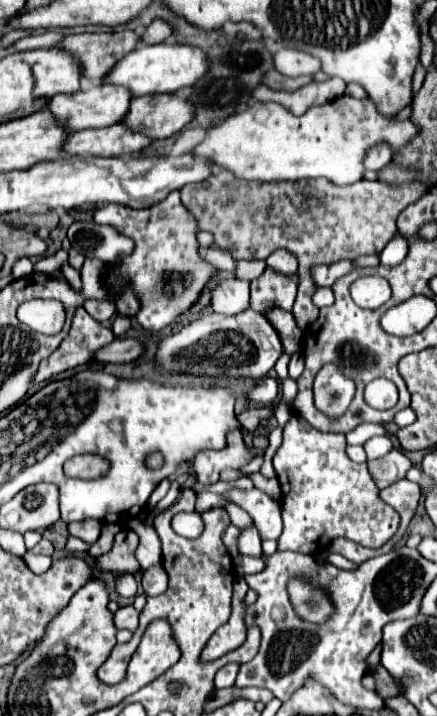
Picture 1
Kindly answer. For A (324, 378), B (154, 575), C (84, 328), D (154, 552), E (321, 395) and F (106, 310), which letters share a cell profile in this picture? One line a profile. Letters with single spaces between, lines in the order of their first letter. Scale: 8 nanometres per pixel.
A E
B
C
D
F

